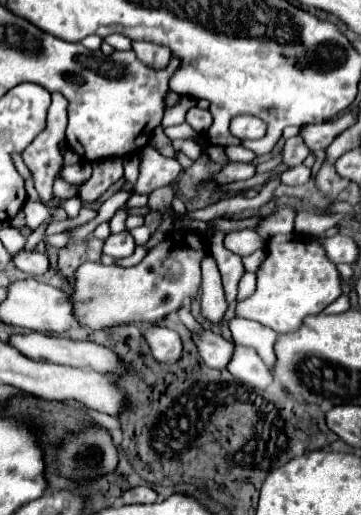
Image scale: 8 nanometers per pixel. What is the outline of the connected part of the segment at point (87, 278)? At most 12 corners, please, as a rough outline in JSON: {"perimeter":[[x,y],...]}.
{"perimeter":[[167,232],[137,266],[85,262],[77,324],[161,322],[199,296],[199,232]]}

